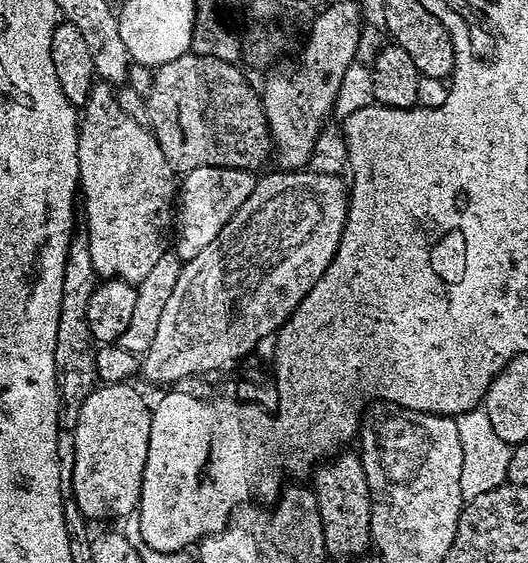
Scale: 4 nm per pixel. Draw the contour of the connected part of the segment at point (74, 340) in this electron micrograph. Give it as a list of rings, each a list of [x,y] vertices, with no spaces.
[[[81,225],[73,232],[73,240],[69,246],[69,264],[65,267],[63,283],[63,305],[59,319],[59,333],[55,347],[55,369],[57,370],[57,389],[61,392],[61,429],[59,433],[59,449],[62,464],[69,465],[73,461],[75,437],[72,431],[77,427],[77,418],[81,406],[87,397],[99,386],[97,366],[95,365],[95,340],[93,330],[89,327],[89,302],[99,286],[99,276],[91,257],[91,241],[88,226]]]

